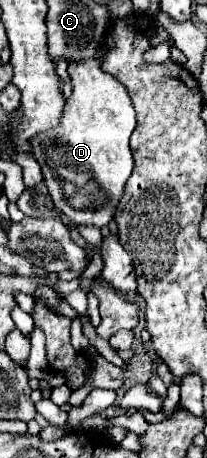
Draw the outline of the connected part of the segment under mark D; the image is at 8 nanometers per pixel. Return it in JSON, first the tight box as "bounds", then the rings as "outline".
{"bounds":[33,50,135,228],"outline":[[[99,50],[93,60],[75,62],[73,66],[69,66],[73,94],[71,98],[67,98],[61,124],[33,138],[37,140],[35,158],[41,164],[43,178],[49,186],[49,194],[55,206],[71,222],[83,226],[95,226],[95,228],[103,228],[113,220],[115,206],[119,206],[119,198],[123,198],[123,186],[127,184],[127,178],[131,176],[133,170],[129,136],[135,130],[135,110],[131,106],[131,98],[127,90],[123,90],[121,82],[117,82],[115,78],[111,78],[111,74],[105,74],[101,70],[101,56],[103,52]]]}

